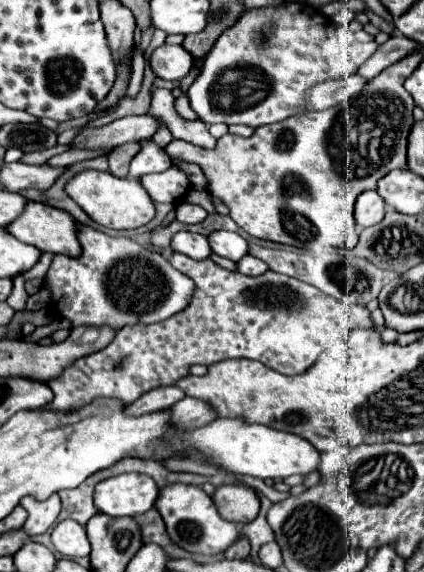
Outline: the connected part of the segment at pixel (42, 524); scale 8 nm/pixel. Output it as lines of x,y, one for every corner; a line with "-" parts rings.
57,493
51,495
47,501
33,501
33,497
23,497
21,505
29,513
25,527
23,527
29,539
45,533
57,521
59,511
61,511
61,501

